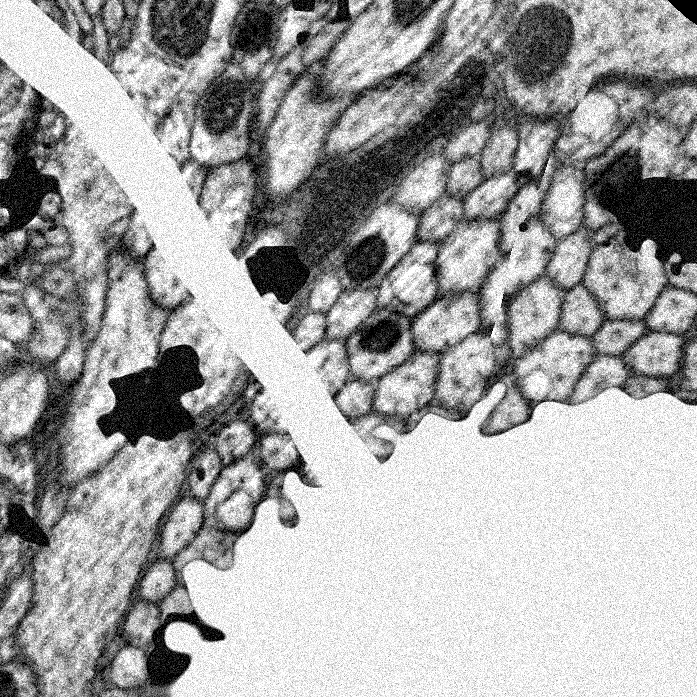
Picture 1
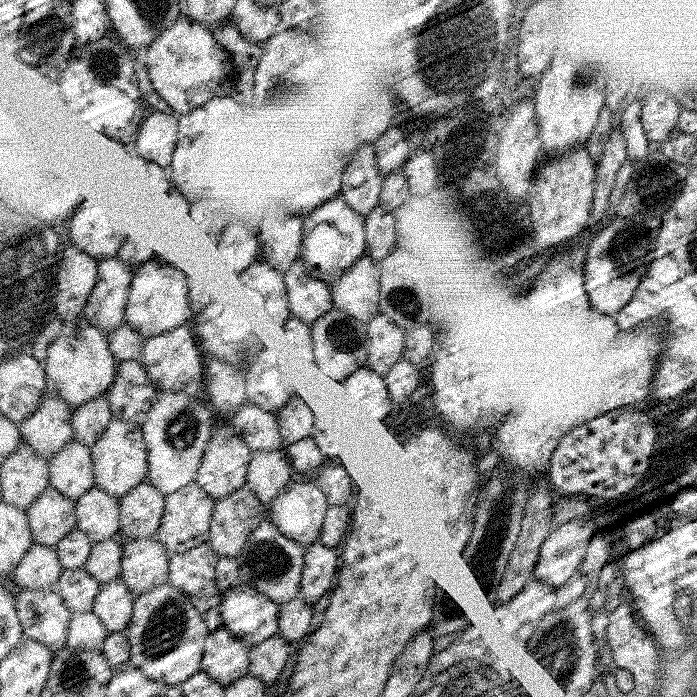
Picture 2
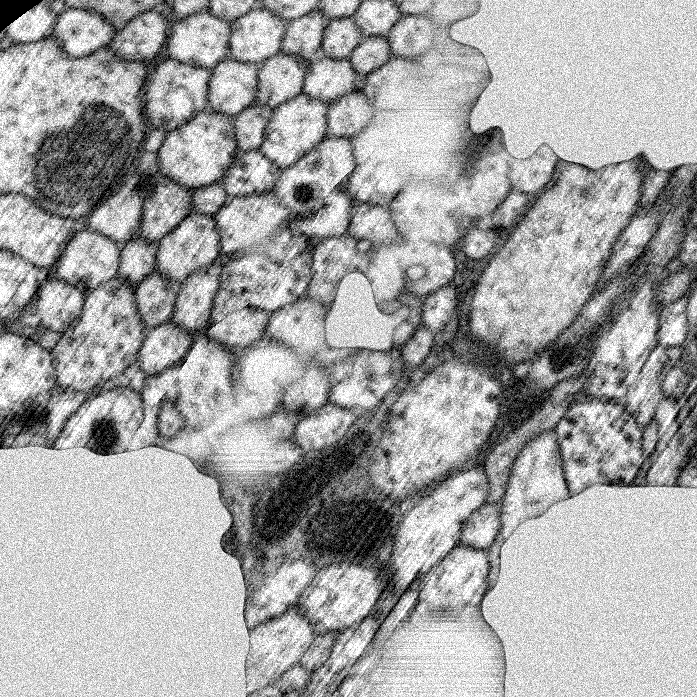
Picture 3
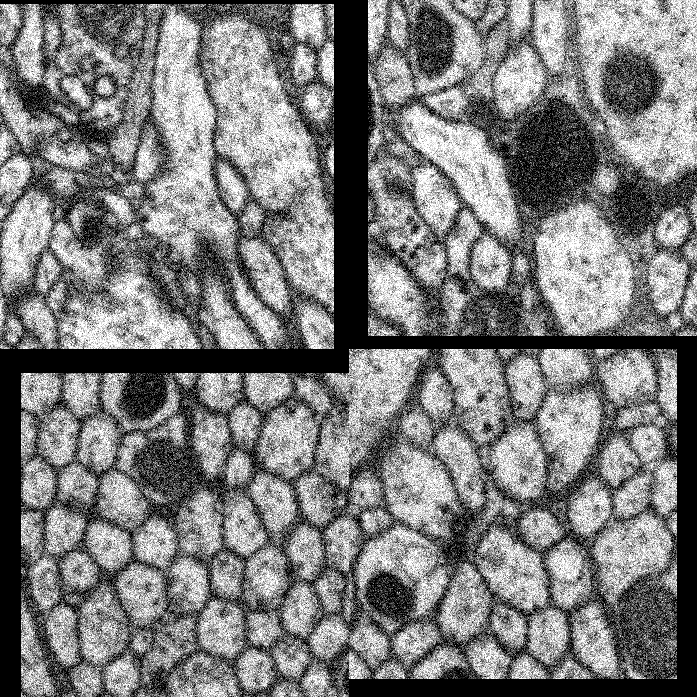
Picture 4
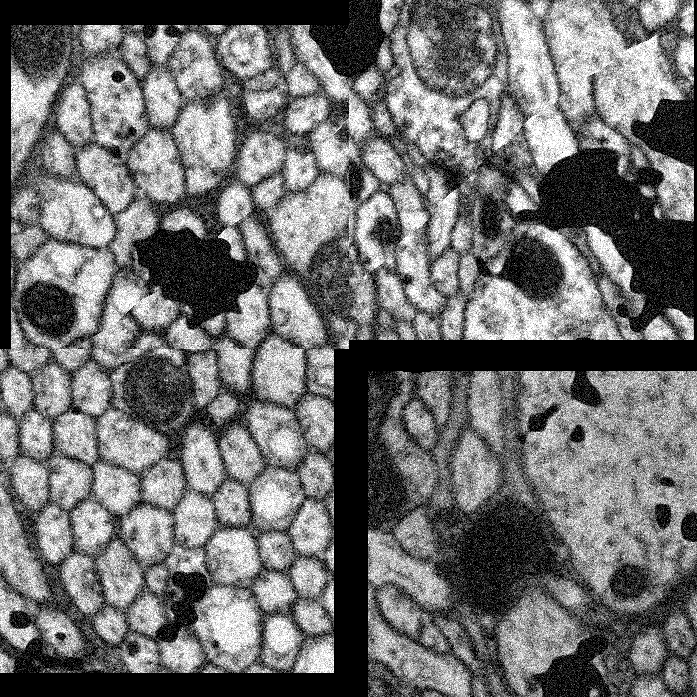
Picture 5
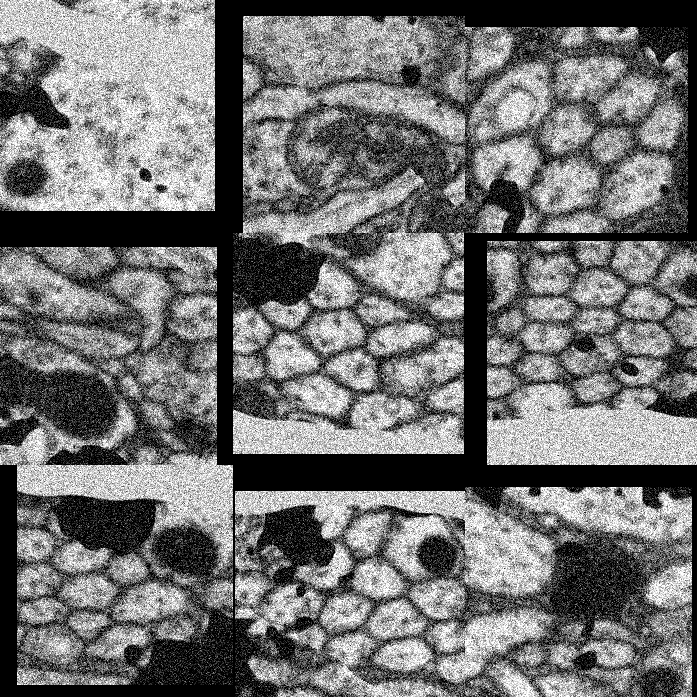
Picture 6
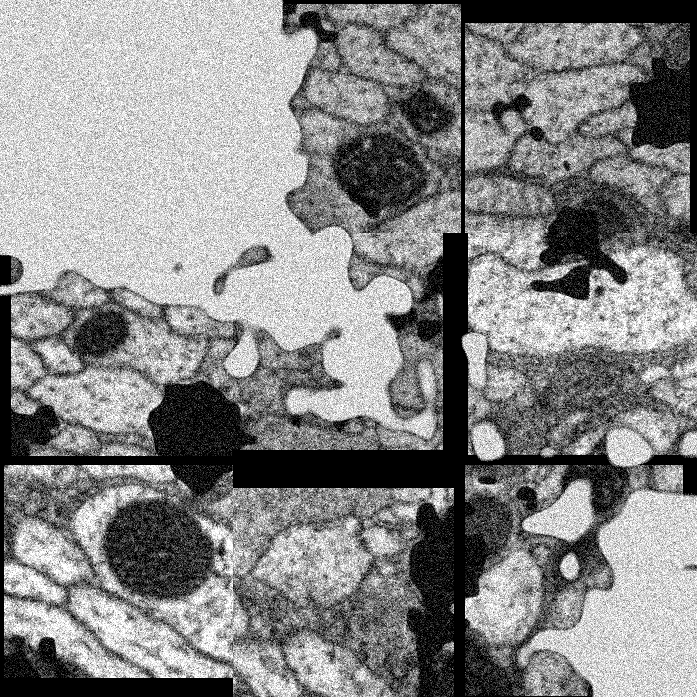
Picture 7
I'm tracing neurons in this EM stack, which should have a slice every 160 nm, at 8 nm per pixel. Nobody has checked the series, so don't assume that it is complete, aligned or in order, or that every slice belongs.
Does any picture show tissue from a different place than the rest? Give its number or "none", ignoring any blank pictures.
7

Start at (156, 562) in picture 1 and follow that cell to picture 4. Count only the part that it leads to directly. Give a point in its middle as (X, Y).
(87, 682)

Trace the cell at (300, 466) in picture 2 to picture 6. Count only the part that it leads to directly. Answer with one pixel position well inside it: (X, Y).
(395, 619)

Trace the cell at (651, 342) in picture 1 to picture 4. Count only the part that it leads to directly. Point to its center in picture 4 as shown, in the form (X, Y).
(570, 569)

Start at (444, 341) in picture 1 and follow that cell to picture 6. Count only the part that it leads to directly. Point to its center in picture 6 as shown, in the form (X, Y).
(88, 555)

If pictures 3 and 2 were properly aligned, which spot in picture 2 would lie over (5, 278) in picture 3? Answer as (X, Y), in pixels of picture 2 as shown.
(101, 124)

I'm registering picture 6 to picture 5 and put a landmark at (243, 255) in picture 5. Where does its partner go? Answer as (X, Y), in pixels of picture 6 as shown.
(415, 330)

